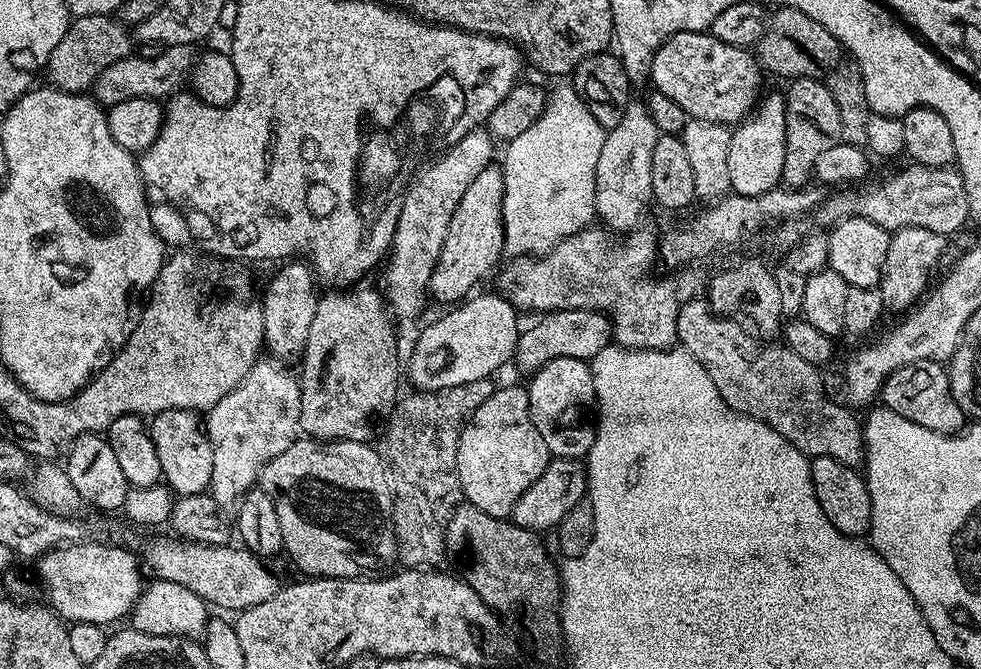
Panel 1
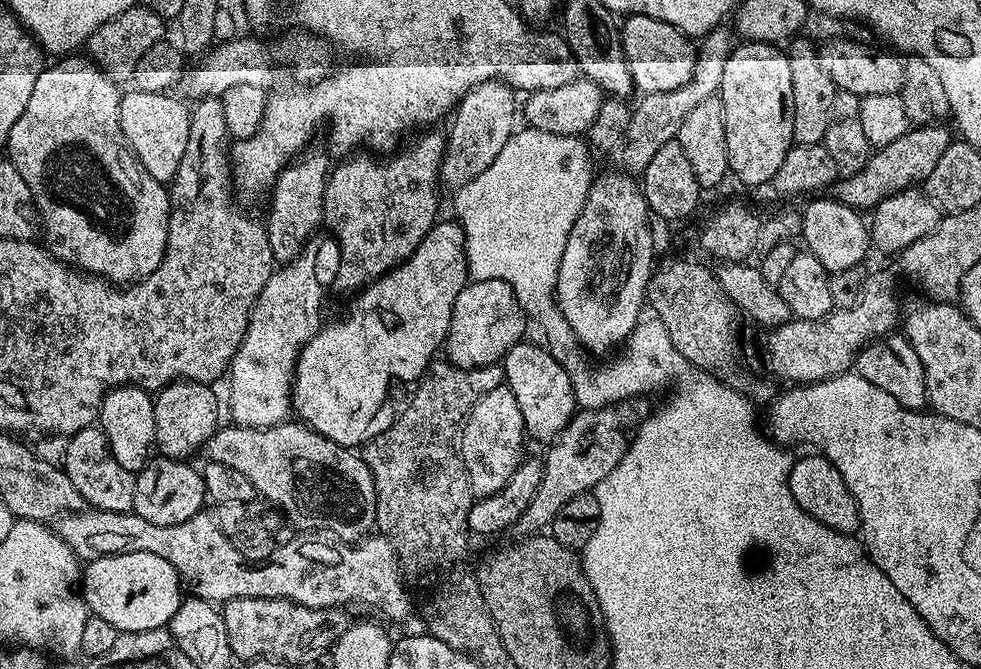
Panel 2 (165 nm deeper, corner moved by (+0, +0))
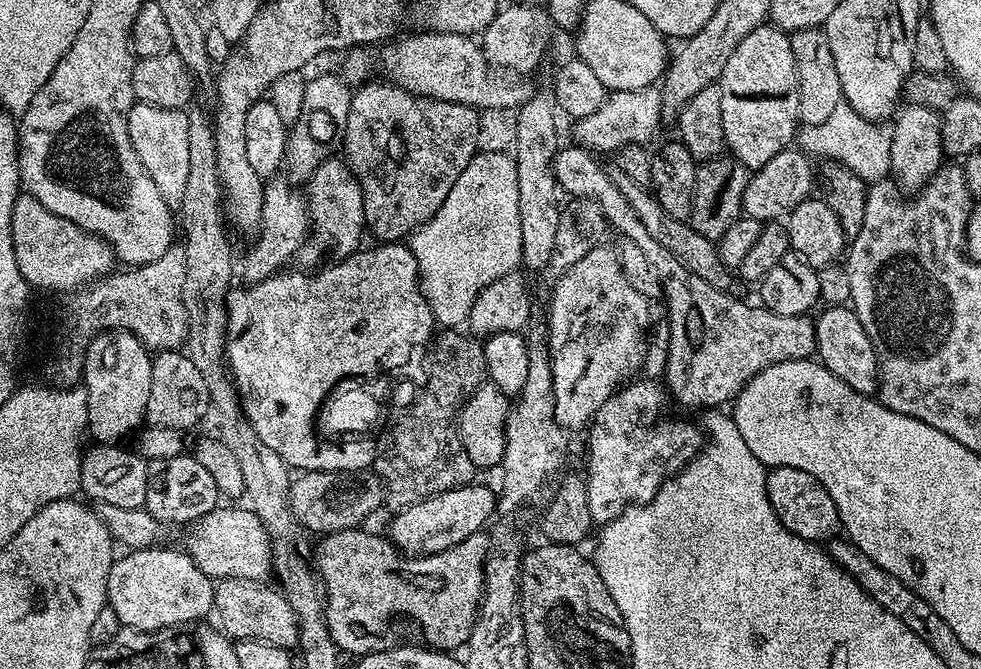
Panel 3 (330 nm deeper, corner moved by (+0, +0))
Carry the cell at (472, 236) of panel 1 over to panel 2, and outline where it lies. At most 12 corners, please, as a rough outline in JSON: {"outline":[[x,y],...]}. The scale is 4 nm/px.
{"outline":[[432,225],[300,350],[299,423],[359,449],[419,381],[470,277]]}

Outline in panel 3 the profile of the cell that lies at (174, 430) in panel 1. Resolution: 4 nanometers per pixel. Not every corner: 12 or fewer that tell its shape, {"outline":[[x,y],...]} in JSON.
{"outline":[[180,350],[152,356],[144,419],[189,430],[210,412],[204,375]]}

